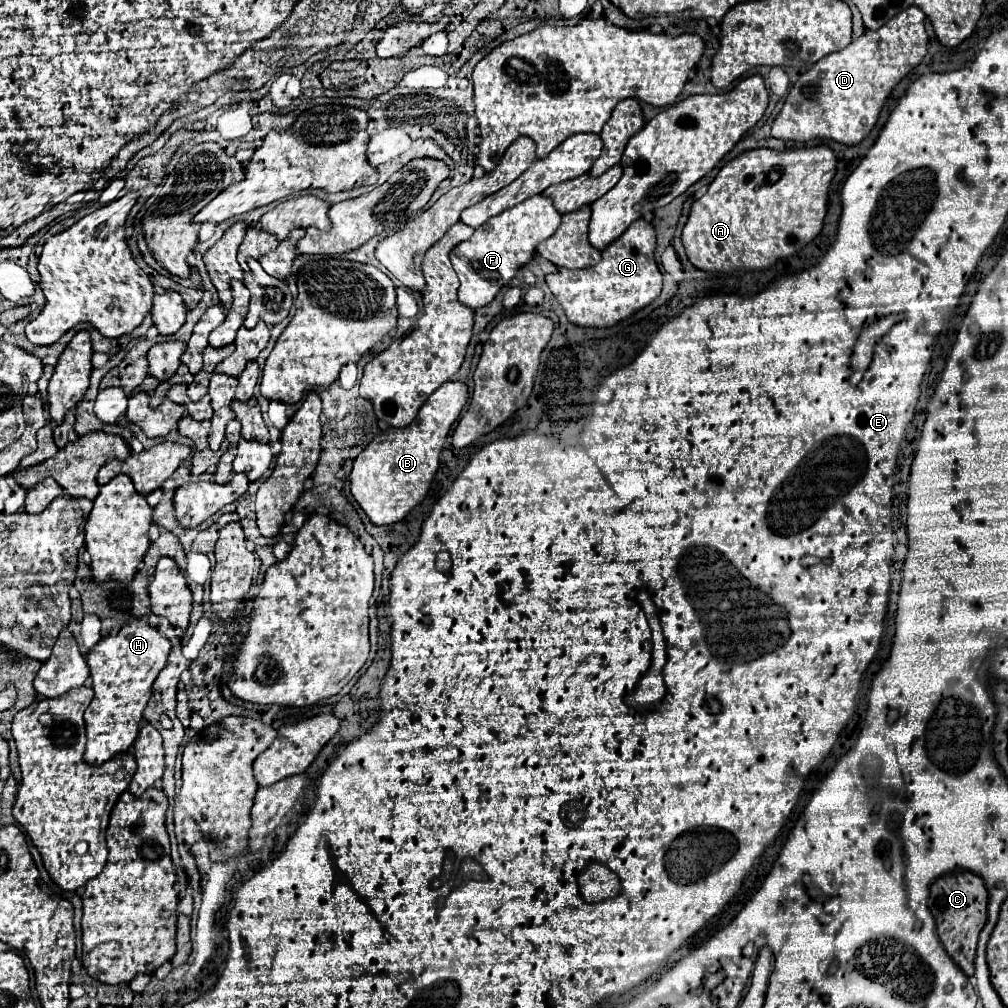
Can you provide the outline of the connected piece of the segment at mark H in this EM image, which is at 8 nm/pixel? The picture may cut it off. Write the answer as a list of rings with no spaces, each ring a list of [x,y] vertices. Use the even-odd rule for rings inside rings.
[[[137,619],[121,627],[119,635],[105,637],[87,655],[95,697],[85,711],[87,749],[85,763],[103,765],[117,753],[129,751],[133,745],[143,709],[151,697],[151,685],[167,663],[171,643],[147,621]]]

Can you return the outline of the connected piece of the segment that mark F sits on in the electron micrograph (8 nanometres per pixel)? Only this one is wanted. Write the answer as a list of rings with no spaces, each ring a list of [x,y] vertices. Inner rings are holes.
[[[535,195],[477,227],[471,239],[459,243],[451,251],[453,269],[461,281],[459,301],[471,309],[489,305],[495,295],[515,277],[517,269],[533,259],[535,247],[557,231],[559,223],[561,213],[553,207],[553,201],[545,195]]]

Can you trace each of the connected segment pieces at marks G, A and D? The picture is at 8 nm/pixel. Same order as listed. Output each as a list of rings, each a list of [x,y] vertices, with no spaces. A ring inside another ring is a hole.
[[[639,219],[603,251],[603,259],[597,265],[585,269],[557,269],[547,275],[545,281],[573,325],[601,329],[613,327],[659,297],[663,275],[653,253],[655,229],[651,223]]]
[[[825,145],[771,151],[753,149],[729,161],[689,211],[683,227],[687,259],[701,271],[761,271],[811,243],[827,213],[827,191],[837,159]]]
[[[909,7],[901,11],[877,31],[867,29],[859,39],[851,41],[845,49],[823,57],[807,73],[799,77],[799,81],[791,87],[781,113],[773,121],[773,137],[801,143],[811,139],[833,139],[843,145],[857,145],[875,127],[881,107],[885,105],[885,99],[891,95],[893,87],[913,67],[917,67],[923,61],[927,53],[927,43],[929,37],[925,33],[925,13],[919,7]]]

